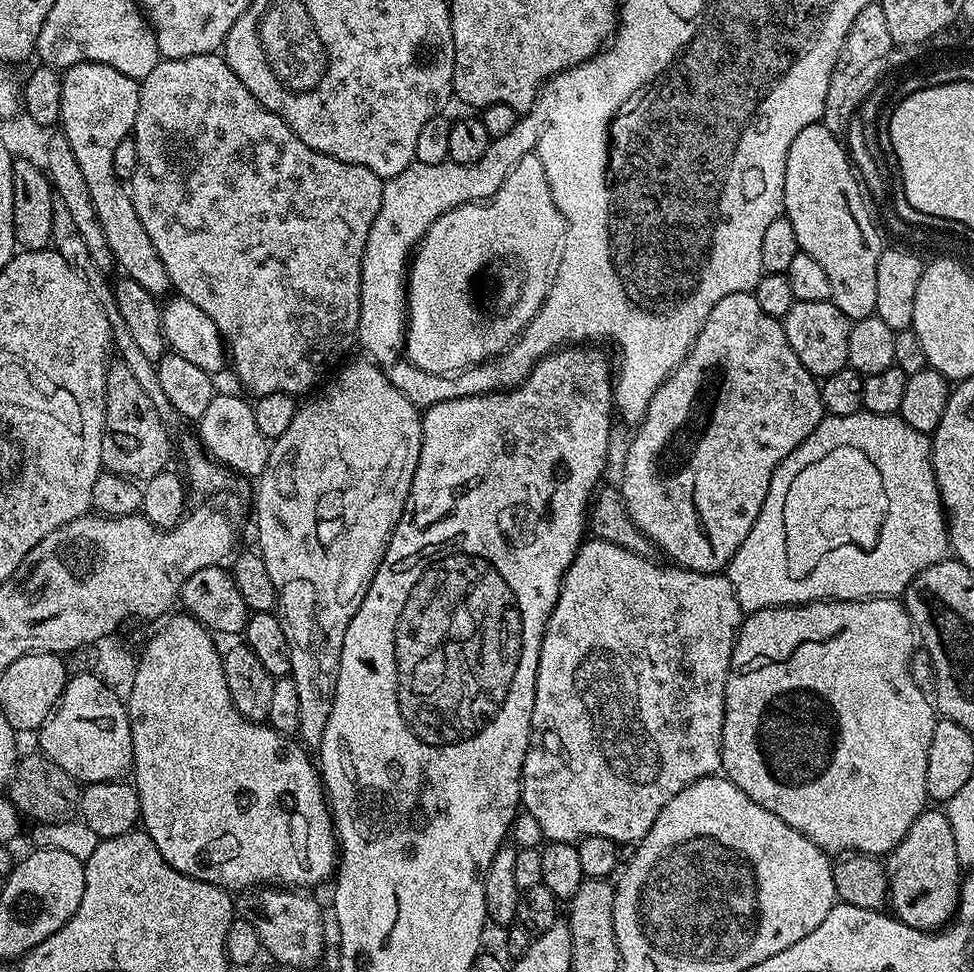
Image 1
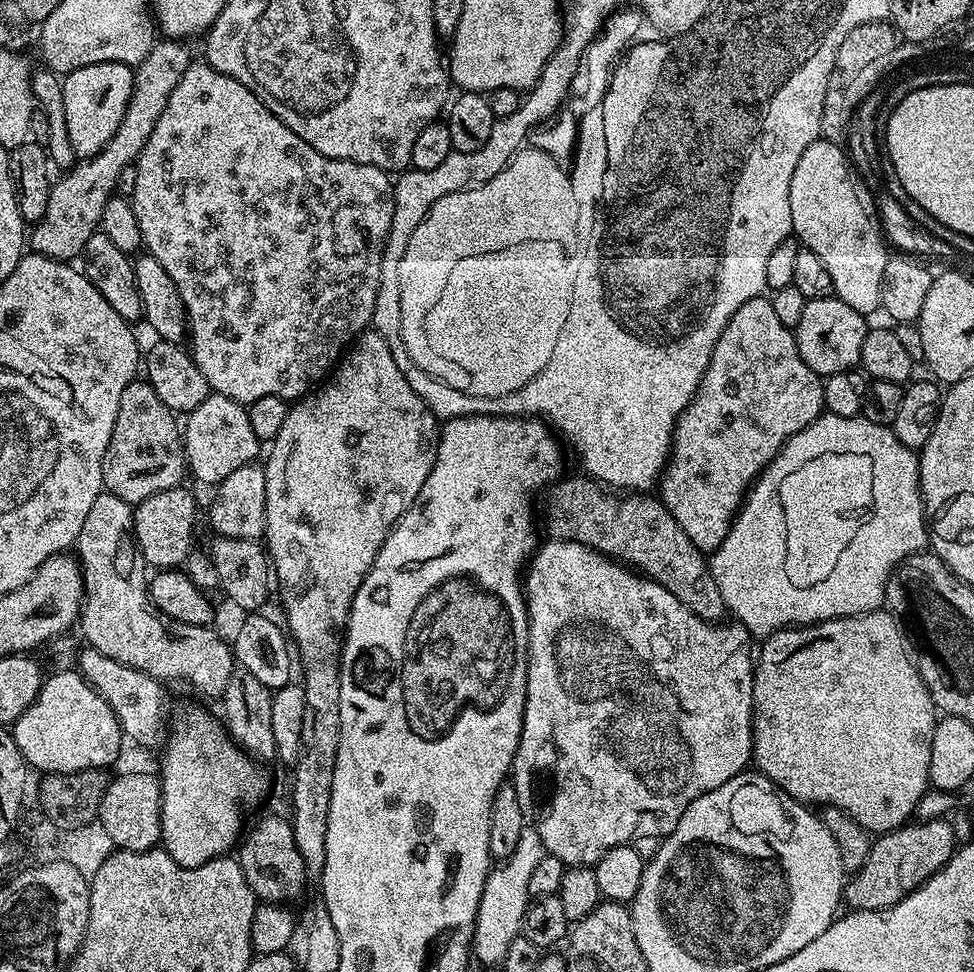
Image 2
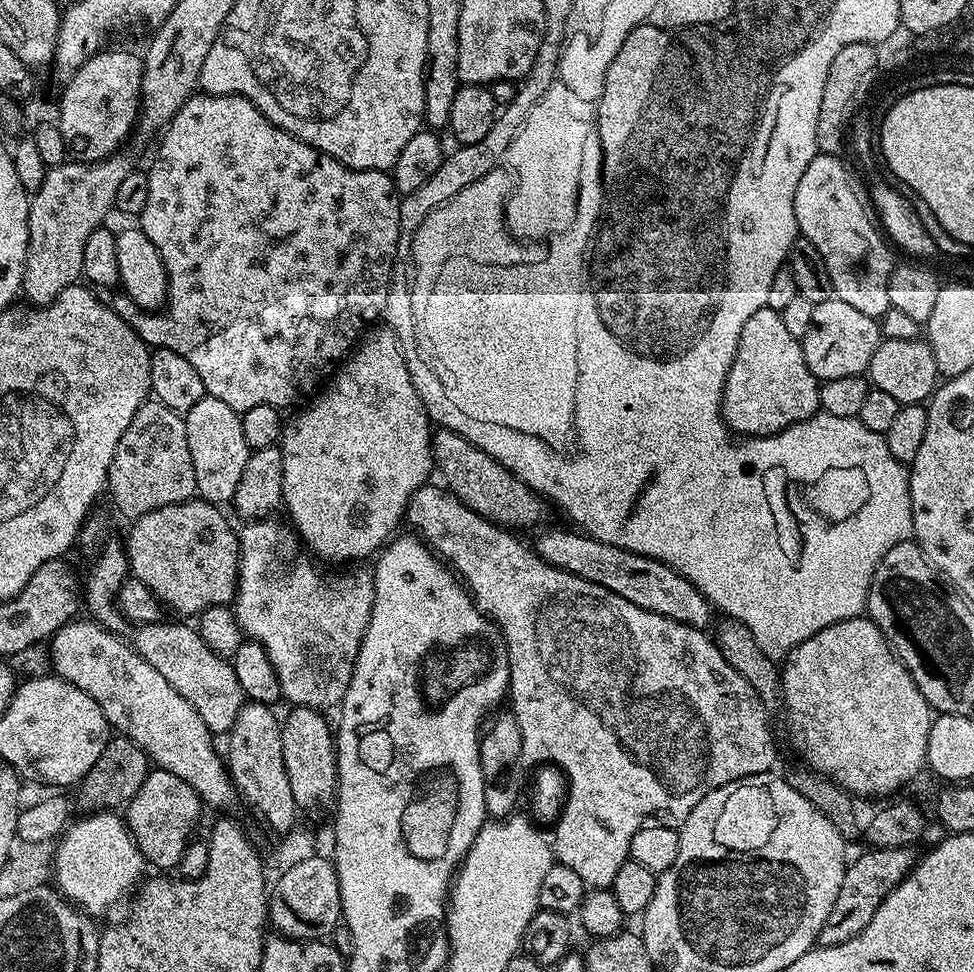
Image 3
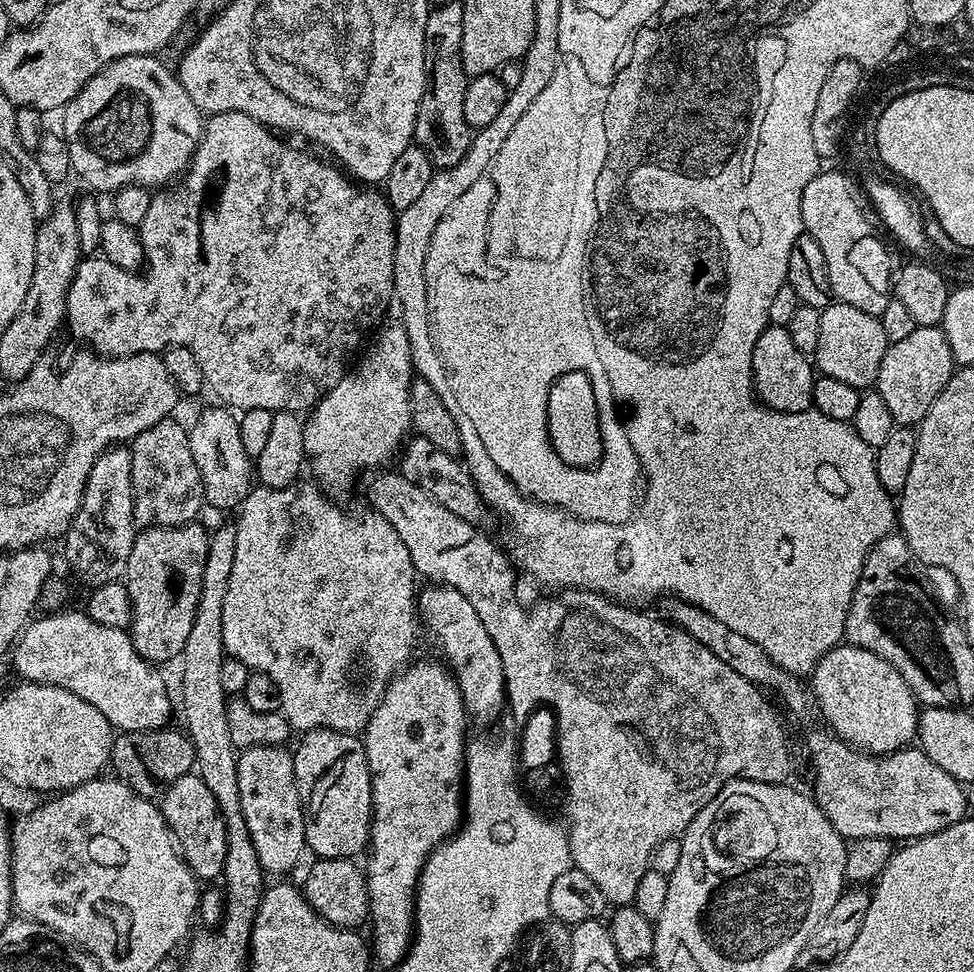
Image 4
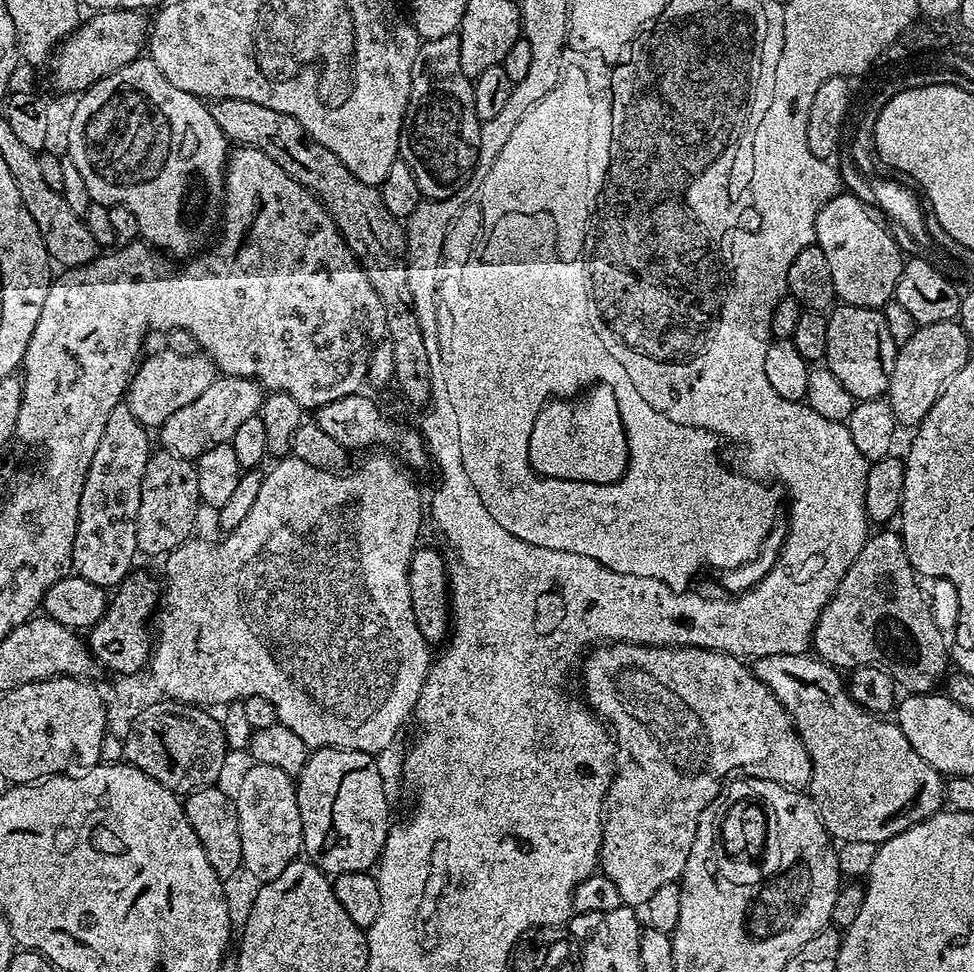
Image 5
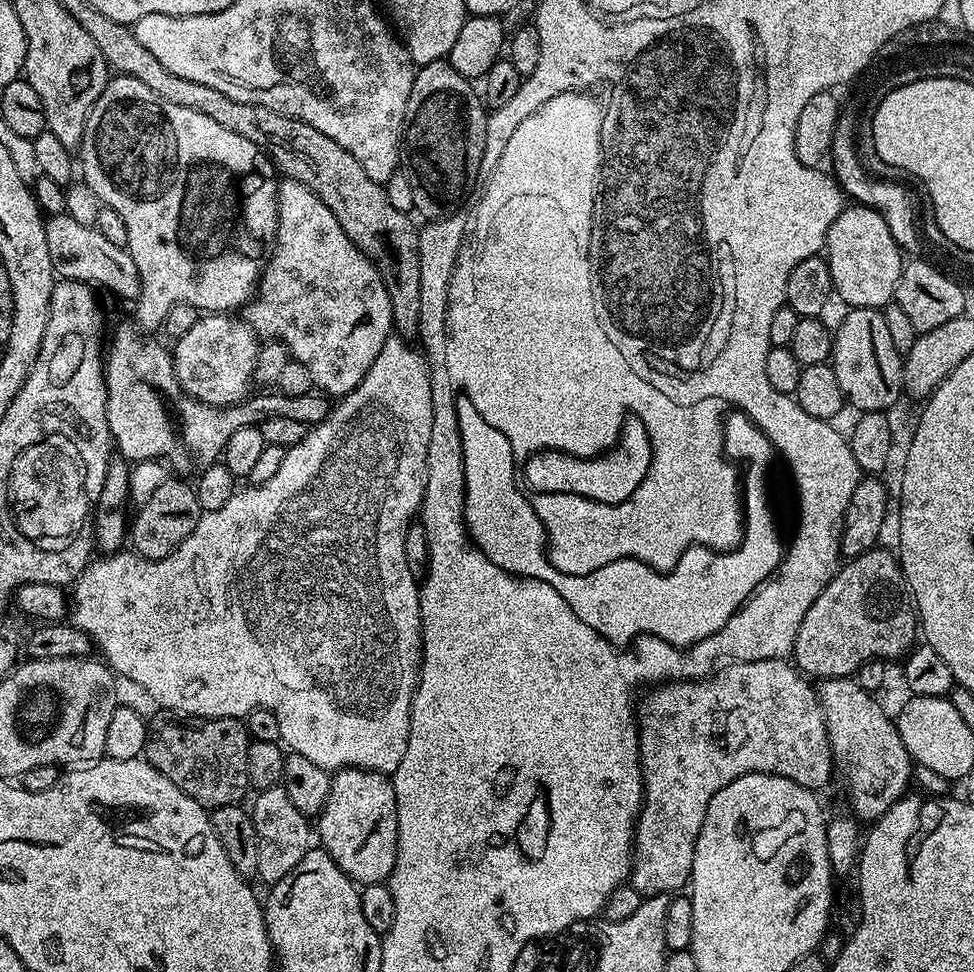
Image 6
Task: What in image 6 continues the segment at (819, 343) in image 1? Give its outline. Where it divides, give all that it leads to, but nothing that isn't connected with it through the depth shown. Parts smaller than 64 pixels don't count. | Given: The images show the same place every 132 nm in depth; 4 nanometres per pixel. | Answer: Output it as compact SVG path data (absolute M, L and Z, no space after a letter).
M854 308L845 311L844 321L835 325L832 337L832 359L830 361L834 374L838 374L838 386L842 386L842 394L849 405L856 407L857 413L882 412L887 413L888 408L896 404L896 399L902 396L904 387L904 366L902 353L894 350L894 341L886 326L883 311L875 308Z

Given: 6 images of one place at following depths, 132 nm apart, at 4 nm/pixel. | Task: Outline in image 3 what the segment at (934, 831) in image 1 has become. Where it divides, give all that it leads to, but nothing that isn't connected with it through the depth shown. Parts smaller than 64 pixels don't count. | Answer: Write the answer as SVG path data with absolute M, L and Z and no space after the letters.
M911 847L865 850L856 861L849 863L844 869L842 886L838 886L838 898L834 898L834 907L830 909L826 922L822 922L822 930L818 934L816 944L821 948L838 946L851 936L856 936L874 918L878 906L887 896L907 878L908 873L916 867L917 853Z

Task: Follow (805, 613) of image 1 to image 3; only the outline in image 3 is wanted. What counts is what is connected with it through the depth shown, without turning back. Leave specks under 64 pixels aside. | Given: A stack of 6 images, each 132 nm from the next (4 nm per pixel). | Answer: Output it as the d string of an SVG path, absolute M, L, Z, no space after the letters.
M861 614L838 622L834 626L826 626L826 630L818 630L806 642L802 642L794 651L788 653L782 664L780 681L784 687L784 706L782 715L788 719L788 736L792 739L794 747L800 751L800 756L805 765L821 776L828 777L840 785L845 792L853 797L859 796L888 796L891 792L899 790L903 784L908 784L920 771L925 771L928 758L928 739L930 738L930 726L934 719L934 709L926 702L924 695L918 690L914 678L906 670L906 666L894 654L892 647L886 642L882 630L877 624Z

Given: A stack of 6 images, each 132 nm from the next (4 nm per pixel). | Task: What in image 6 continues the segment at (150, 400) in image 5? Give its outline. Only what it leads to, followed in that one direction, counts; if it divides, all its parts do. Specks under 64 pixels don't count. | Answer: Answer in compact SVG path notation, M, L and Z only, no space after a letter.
M228 314L201 315L187 334L178 337L175 341L176 348L171 349L172 365L182 390L203 404L239 404L249 395L248 387L252 380L254 384L261 345L247 322L240 318L231 320L232 318Z

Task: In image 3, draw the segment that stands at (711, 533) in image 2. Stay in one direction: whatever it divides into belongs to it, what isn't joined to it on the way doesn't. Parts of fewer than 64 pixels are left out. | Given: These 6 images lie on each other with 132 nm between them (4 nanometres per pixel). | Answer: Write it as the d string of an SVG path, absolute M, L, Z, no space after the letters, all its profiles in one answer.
M773 308L757 310L742 326L738 350L724 382L720 410L724 423L741 437L772 436L821 411L820 384L806 366L804 346L788 333L780 313Z

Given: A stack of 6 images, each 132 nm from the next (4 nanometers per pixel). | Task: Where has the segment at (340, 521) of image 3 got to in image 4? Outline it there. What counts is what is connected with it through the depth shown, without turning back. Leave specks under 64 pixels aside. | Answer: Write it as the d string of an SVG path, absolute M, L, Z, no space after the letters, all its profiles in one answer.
M387 324L375 329L371 337L372 345L363 349L364 357L360 361L357 359L345 371L338 386L331 388L322 399L316 401L316 407L311 409L310 415L304 420L304 455L307 463L312 463L315 483L325 493L348 492L356 480L356 472L364 474L369 470L380 470L391 465L388 463L397 459L409 435L412 426L410 386L414 379L410 338L406 338L403 324Z

